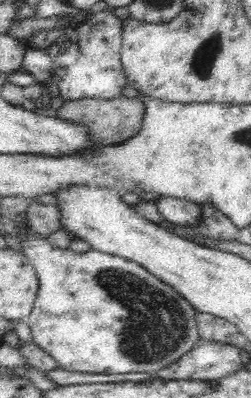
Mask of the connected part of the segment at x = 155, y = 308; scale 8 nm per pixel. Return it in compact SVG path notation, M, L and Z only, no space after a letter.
M26 230L21 236L21 253L27 256L30 263L34 266L39 280L39 289L32 307L31 313L26 317L26 324L30 327L32 342L45 350L57 362L57 366L70 372L86 372L90 374L129 374L132 372L158 372L166 366L176 362L180 356L192 350L194 345L201 339L198 334L198 323L196 323L197 310L182 297L174 287L166 284L162 279L153 276L146 268L132 262L126 258L120 258L112 254L106 254L94 249L88 252L77 253L68 249L59 249L52 246L45 238L32 230Z

